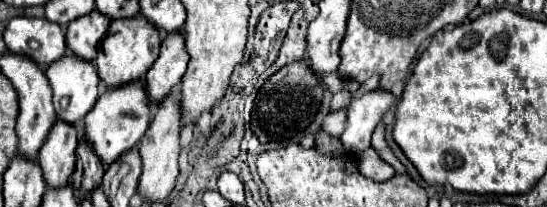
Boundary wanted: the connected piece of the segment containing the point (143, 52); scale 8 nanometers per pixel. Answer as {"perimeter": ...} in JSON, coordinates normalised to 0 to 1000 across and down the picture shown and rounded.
{"perimeter":[[[230,82],[230,92],[208,92],[201,101],[201,130],[190,169],[190,188],[179,208],[179,275],[176,324],[183,382],[194,401],[194,420],[216,420],[234,391],[260,382],[263,353],[278,324],[278,304],[289,275],[296,179],[282,111],[274,111],[267,82]]]}

